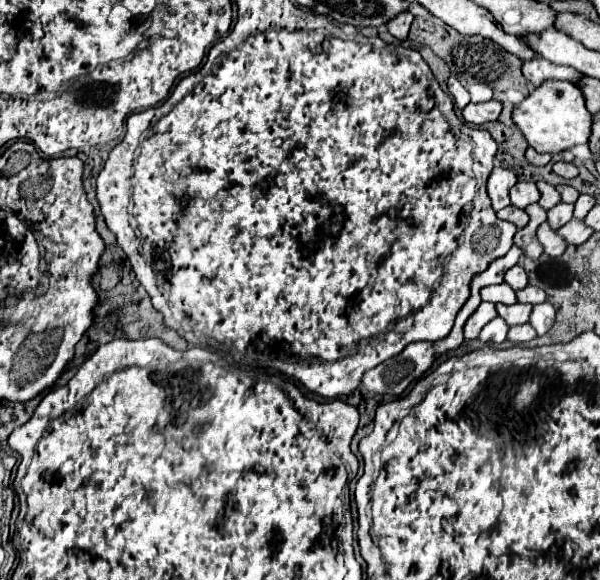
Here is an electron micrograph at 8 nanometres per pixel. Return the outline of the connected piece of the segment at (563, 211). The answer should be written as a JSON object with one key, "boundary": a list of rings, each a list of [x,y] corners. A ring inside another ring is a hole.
{"boundary":[[[559,203],[557,207],[549,209],[549,211],[547,211],[547,221],[549,221],[549,225],[551,225],[553,229],[563,227],[567,221],[573,219],[573,209],[575,209],[575,205],[569,205],[569,203]]]}

